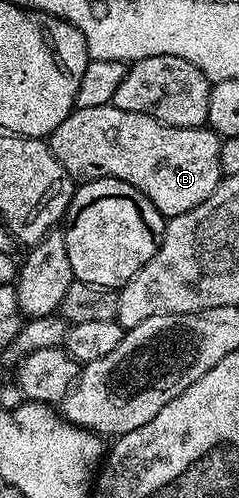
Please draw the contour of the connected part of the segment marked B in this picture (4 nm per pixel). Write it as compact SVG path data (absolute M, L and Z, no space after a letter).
M99 105L95 109L77 107L47 137L51 153L67 169L67 173L77 181L91 179L118 179L127 181L127 185L135 185L139 193L143 193L166 217L182 215L195 205L203 205L211 193L220 185L223 178L219 165L219 149L222 138L208 126L204 127L168 127L158 119L143 113L131 113L127 109L119 109L112 105Z

